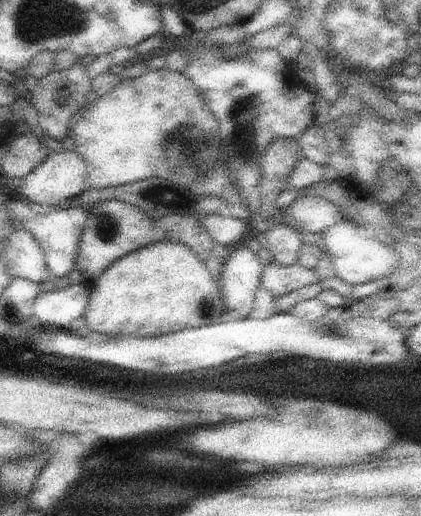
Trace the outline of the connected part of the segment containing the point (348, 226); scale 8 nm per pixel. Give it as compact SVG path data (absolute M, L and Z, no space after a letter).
M344 222L344 224L332 224L320 238L320 246L324 250L324 258L328 258L332 262L334 268L334 276L338 276L340 280L348 282L352 288L354 286L362 286L368 280L380 280L386 278L390 274L394 274L394 270L400 264L400 254L398 250L394 250L392 246L386 246L384 242L380 242L378 238L360 238L356 234L356 226L352 222Z

